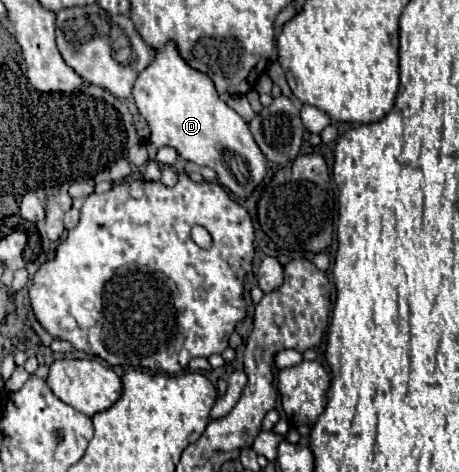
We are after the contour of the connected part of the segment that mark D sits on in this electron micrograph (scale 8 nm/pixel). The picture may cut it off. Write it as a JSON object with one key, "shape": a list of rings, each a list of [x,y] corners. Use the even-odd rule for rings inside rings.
{"shape":[[[173,40],[159,48],[151,64],[139,72],[133,84],[133,100],[149,124],[149,142],[153,146],[175,148],[185,160],[213,168],[231,194],[247,198],[263,180],[267,172],[265,156],[255,144],[247,122],[219,98],[207,74],[183,60]]]}

